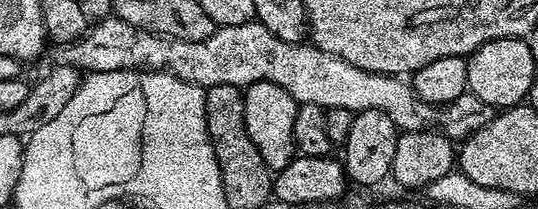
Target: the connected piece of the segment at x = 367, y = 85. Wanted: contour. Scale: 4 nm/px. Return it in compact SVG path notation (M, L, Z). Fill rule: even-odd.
M115 17L100 19L91 24L76 43L55 48L57 64L74 67L84 73L98 71L164 71L182 81L190 81L202 88L214 85L234 85L241 89L251 83L282 85L299 105L309 103L322 108L337 107L353 113L378 109L394 121L397 132L437 131L447 139L463 141L482 129L498 114L497 108L486 105L471 93L454 97L449 103L428 103L399 75L379 75L358 69L334 53L313 47L311 42L278 41L262 24L255 21L242 25L217 27L206 41L178 41L134 29L126 21Z

